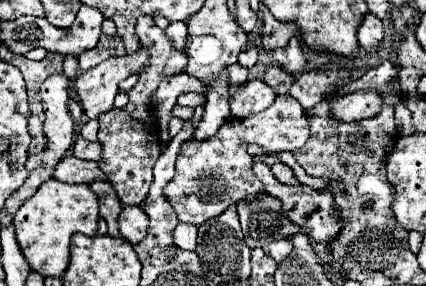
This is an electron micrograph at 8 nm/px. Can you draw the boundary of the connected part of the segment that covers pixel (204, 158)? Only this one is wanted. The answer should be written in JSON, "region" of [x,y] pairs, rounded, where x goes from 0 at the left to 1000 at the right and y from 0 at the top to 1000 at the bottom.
{"region":[[[650,336],[627,385],[570,420],[542,413],[514,448],[505,476],[486,490],[434,490],[415,545],[411,615],[392,657],[383,657],[383,685],[392,685],[401,706],[420,776],[467,790],[491,762],[523,748],[533,734],[533,706],[561,713],[570,699],[599,699],[608,678],[622,678],[617,643],[594,615],[594,545],[580,538],[585,503],[603,503],[636,535],[688,531],[711,510],[721,483],[725,420],[716,385],[692,343]]]}

